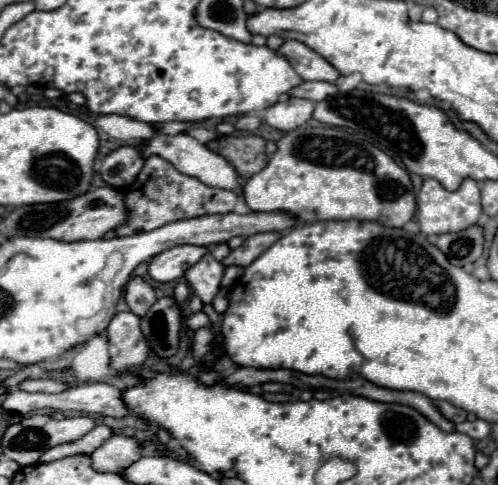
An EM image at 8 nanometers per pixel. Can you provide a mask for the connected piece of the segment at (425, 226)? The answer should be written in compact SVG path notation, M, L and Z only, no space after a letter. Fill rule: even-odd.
M466 178L462 182L462 186L456 192L448 192L446 188L442 188L442 184L438 180L424 180L422 190L418 194L418 212L416 212L416 220L420 224L420 232L422 234L444 234L444 232L460 232L464 228L470 228L472 224L478 224L482 214L482 206L480 206L480 186L478 182Z

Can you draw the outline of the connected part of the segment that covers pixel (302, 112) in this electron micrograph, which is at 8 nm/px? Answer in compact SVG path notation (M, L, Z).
M290 98L288 102L278 102L262 112L262 118L276 130L288 132L310 120L314 112L314 102L304 98Z

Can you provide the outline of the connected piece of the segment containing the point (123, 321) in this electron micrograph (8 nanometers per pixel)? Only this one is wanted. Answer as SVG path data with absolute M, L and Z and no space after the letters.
M120 312L108 326L110 338L110 366L124 370L138 366L148 358L148 340L140 332L140 318L132 312Z

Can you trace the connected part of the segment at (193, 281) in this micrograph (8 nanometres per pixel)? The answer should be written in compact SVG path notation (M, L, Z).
M208 252L198 264L190 266L184 274L186 284L202 302L212 302L220 290L220 280L224 276L224 266L214 260Z

